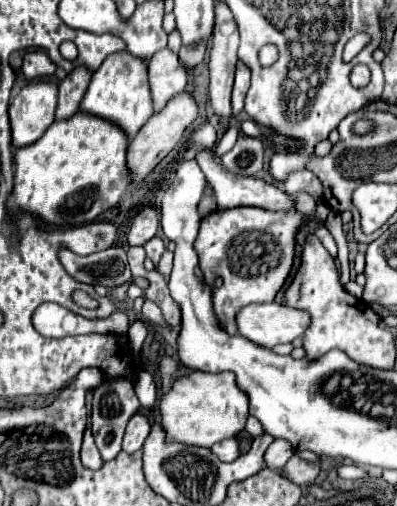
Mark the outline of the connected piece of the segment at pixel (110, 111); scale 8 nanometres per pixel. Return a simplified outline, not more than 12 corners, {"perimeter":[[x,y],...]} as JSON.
{"perimeter":[[108,55],[80,111],[132,139],[154,115],[146,59]]}

